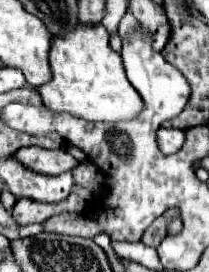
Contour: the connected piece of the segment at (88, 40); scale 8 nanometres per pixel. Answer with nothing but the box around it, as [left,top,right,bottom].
[38,24,143,122]

